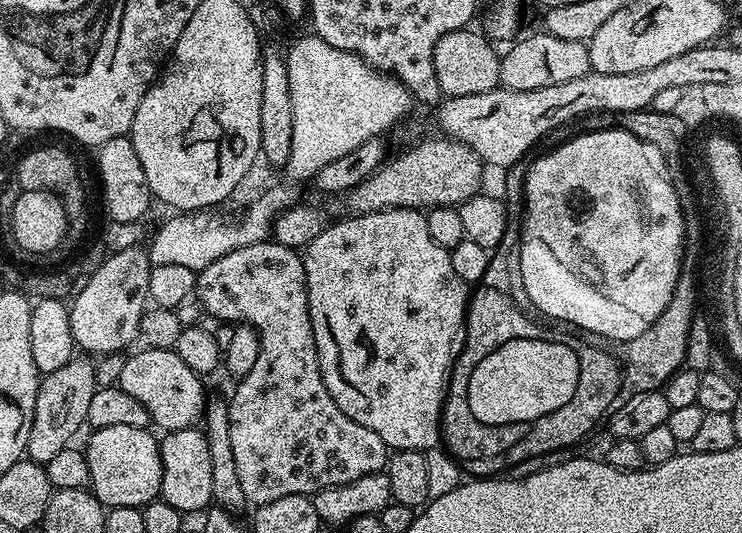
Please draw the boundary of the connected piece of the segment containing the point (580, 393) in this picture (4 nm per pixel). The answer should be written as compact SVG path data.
M582 347L579 349L578 358L579 384L575 387L573 398L570 398L565 406L560 406L558 410L543 416L533 425L532 436L536 440L537 453L546 454L550 452L550 448L562 448L580 441L615 405L614 400L622 384L620 368L615 360L596 348L583 349Z

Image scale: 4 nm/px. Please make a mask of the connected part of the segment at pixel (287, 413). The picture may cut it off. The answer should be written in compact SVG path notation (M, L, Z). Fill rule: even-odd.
M263 242L263 243L258 243L258 244L254 244L254 245L248 245L248 246L242 246L242 247L241 247L241 248L240 248L240 249L236 249L236 250L234 250L234 251L233 251L233 252L232 252L232 253L228 253L228 254L226 254L226 255L225 255L225 256L224 256L224 257L222 257L222 258L218 258L218 260L217 260L217 261L215 261L215 262L214 262L214 263L213 263L213 264L212 264L212 265L208 265L208 266L206 266L206 267L205 267L205 268L204 268L204 269L202 269L202 270L200 270L200 271L199 271L199 272L200 272L200 273L201 273L201 274L202 274L202 275L204 275L204 276L288 276L288 280L284 280L284 284L280 284L280 288L252 288L252 292L248 292L248 312L252 312L252 316L256 316L256 329L255 329L255 331L257 331L257 332L259 332L259 334L260 334L260 338L261 338L261 341L262 341L262 350L261 350L261 352L260 352L260 353L259 353L259 354L258 354L258 365L259 365L259 367L260 367L260 368L261 368L261 369L262 369L262 370L260 370L260 371L257 371L257 372L256 372L256 373L255 373L255 376L254 376L254 378L244 378L244 379L241 379L241 380L240 380L240 381L239 381L239 383L237 383L237 384L240 384L240 385L238 385L238 386L237 386L237 388L236 388L236 389L234 389L234 390L233 390L233 392L232 392L232 396L231 396L231 395L230 395L230 399L229 399L229 400L228 400L228 421L229 421L229 422L230 422L230 423L231 423L231 424L230 424L230 450L234 450L234 466L238 466L238 482L239 482L239 483L240 483L240 485L241 485L241 486L242 486L242 494L243 494L243 495L244 495L244 499L245 499L245 501L247 501L247 503L248 503L248 504L249 504L249 505L252 505L252 506L259 506L259 505L261 505L261 504L269 504L269 503L270 503L270 502L272 502L272 501L274 501L274 500L277 500L277 499L278 499L278 498L286 498L286 497L287 497L287 496L312 496L312 495L313 495L313 494L315 494L315 493L317 493L317 492L319 492L319 491L320 491L320 489L321 489L321 487L322 487L322 484L321 484L321 481L320 481L320 482L319 482L319 480L320 480L320 478L319 478L319 476L322 476L322 475L324 475L324 474L325 474L325 472L326 472L326 470L325 470L325 468L326 468L326 469L327 469L327 470L328 470L328 472L329 472L329 474L330 474L330 476L331 476L331 477L329 477L329 479L330 479L330 480L331 480L331 481L334 481L334 482L336 482L336 481L337 481L337 483L340 483L340 484L349 484L349 483L350 483L350 482L354 482L354 481L355 481L355 480L357 480L357 479L358 479L358 478L362 478L362 477L363 477L363 476L365 476L365 475L366 475L366 474L374 474L374 473L375 473L375 472L383 472L383 471L385 471L385 468L386 468L386 465L387 465L387 462L388 462L388 457L389 457L389 455L390 455L390 449L389 449L389 447L388 447L388 445L387 445L387 444L384 444L384 443L383 443L383 442L382 442L382 438L378 438L378 434L374 434L374 430L366 430L366 426L362 426L362 425L361 425L361 424L359 424L359 423L358 423L358 422L354 422L354 421L353 421L353 420L351 420L351 419L350 419L350 417L349 417L349 416L347 416L347 415L346 415L346 414L342 414L342 410L338 410L338 406L337 406L337 405L336 405L336 403L335 403L335 402L334 402L334 398L330 398L330 394L329 394L329 393L328 393L328 391L327 391L327 390L326 390L326 386L325 386L325 385L324 385L324 383L323 383L323 382L322 382L322 378L321 378L321 377L320 377L320 364L319 364L319 363L318 363L318 361L316 361L316 343L315 343L315 342L314 342L314 334L313 334L313 333L312 333L312 318L313 318L313 313L312 313L312 312L311 312L311 311L309 311L309 312L308 312L308 308L309 308L309 309L310 309L310 301L309 301L309 298L308 298L308 286L307 286L307 283L306 283L306 281L305 281L305 278L304 278L304 261L303 261L303 259L302 259L302 256L301 256L301 253L300 253L300 252L299 252L299 251L297 251L297 249L295 249L295 248L287 248L287 247L286 247L286 246L282 246L282 245L281 245L281 244L278 244L278 243L275 243L275 242ZM322 450L330 450L330 455L328 455L328 456L327 456L327 458L326 458L326 462L325 462L325 464L324 464L324 466L325 466L325 468L324 468L324 467L323 467L323 466L322 466Z

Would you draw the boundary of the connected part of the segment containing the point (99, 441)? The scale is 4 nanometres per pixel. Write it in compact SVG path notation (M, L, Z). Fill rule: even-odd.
M105 423L88 440L88 448L83 449L88 463L88 484L93 496L97 496L100 503L108 508L138 508L160 496L162 482L162 462L160 461L160 445L157 437L151 436L148 428L139 428L129 424L110 426Z

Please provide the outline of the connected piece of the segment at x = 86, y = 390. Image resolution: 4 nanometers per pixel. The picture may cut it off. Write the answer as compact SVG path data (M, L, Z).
M69 366L47 373L41 379L40 393L36 395L36 405L32 411L32 429L28 435L27 459L35 464L48 465L50 458L58 450L73 443L72 435L84 424L88 411L92 408L92 395L96 392L96 372L92 368Z

